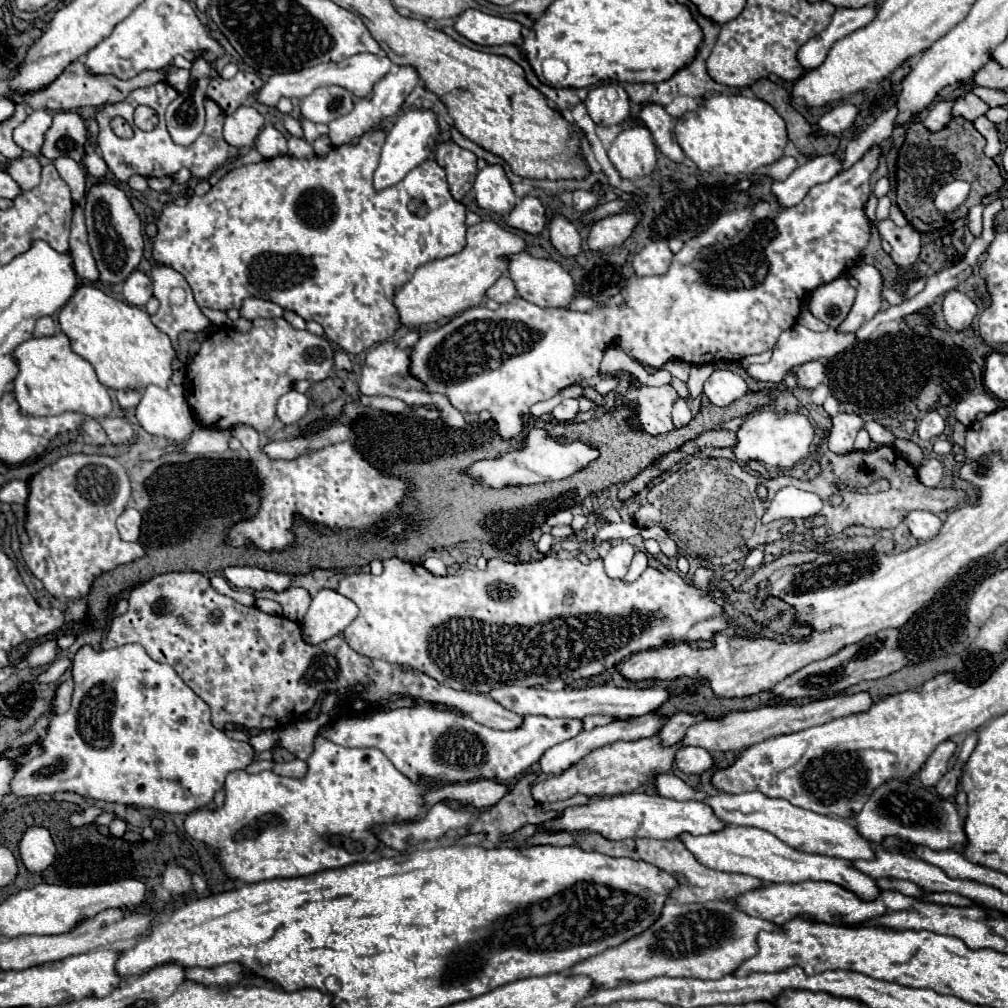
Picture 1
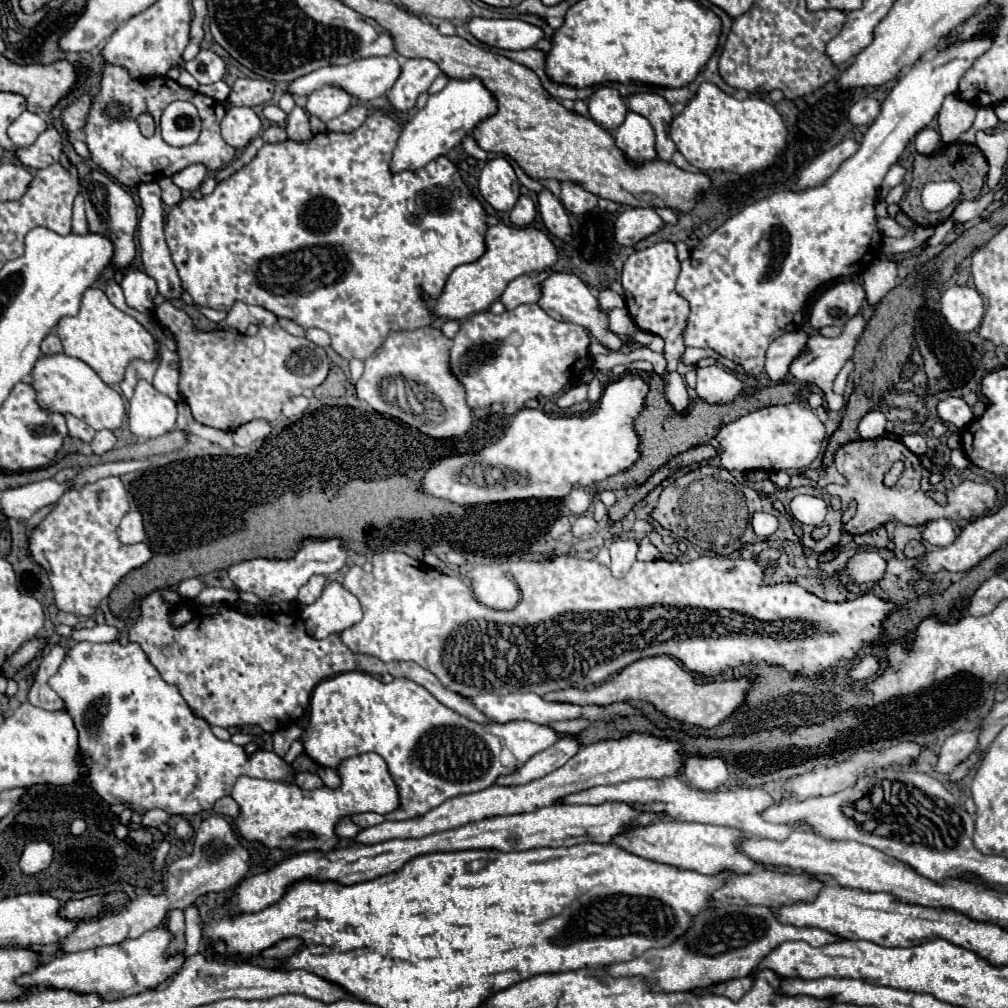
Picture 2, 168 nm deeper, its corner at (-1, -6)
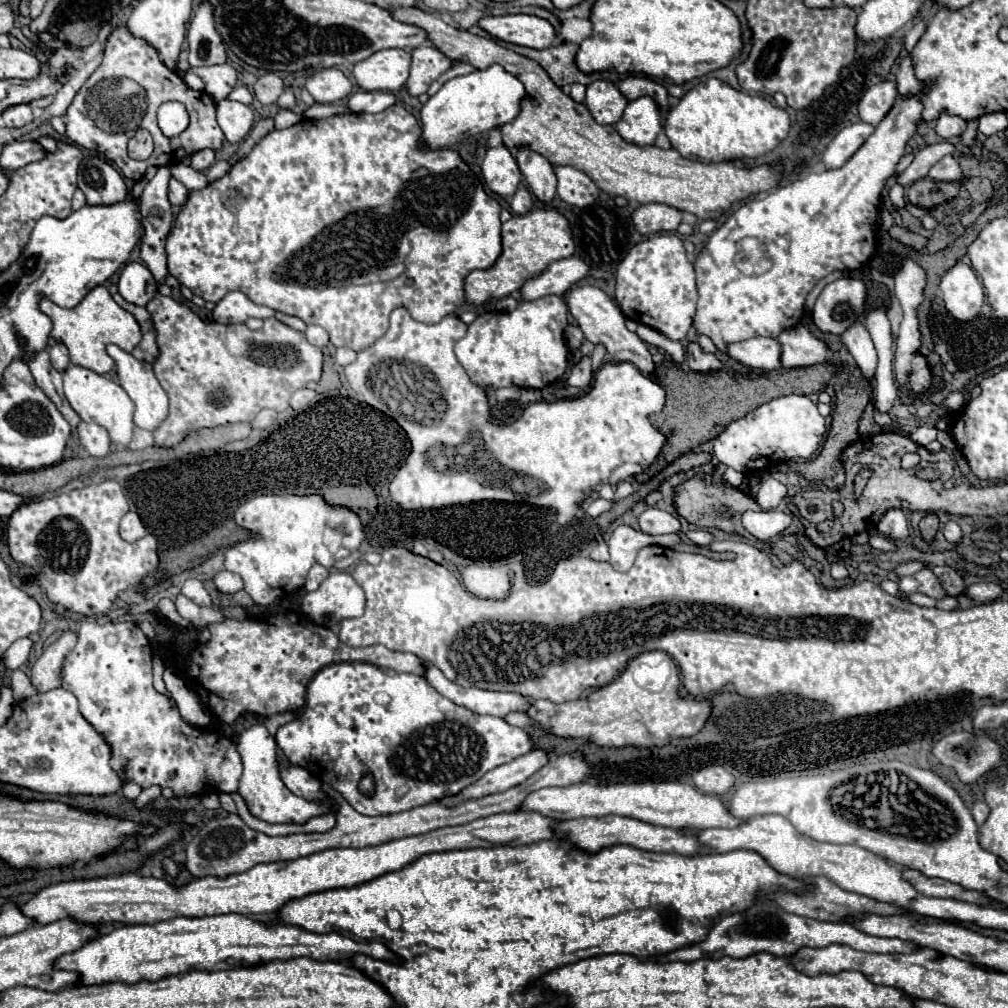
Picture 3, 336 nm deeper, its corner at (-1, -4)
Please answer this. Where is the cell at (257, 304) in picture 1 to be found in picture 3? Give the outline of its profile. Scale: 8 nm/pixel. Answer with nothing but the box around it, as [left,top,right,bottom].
[213,291,275,323]

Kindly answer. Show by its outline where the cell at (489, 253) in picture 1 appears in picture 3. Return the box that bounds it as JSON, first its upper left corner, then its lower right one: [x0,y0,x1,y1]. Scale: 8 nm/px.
[465,207,575,305]

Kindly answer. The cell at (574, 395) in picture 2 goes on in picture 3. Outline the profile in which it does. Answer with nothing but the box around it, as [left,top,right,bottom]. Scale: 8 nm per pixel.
[569,355,593,389]

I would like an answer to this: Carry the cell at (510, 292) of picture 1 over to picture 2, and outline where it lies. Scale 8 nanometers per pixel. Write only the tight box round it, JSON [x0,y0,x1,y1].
[499,271,547,309]

